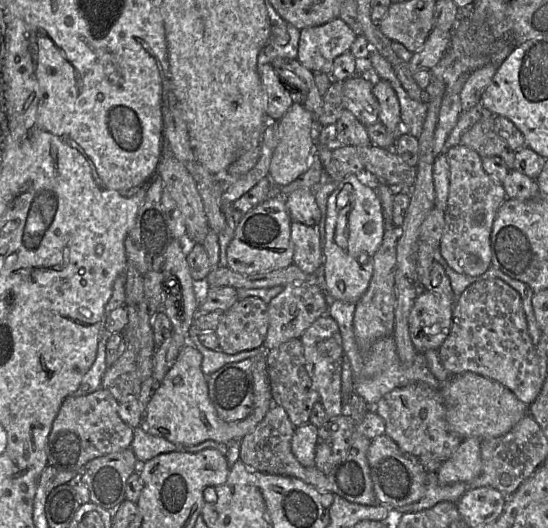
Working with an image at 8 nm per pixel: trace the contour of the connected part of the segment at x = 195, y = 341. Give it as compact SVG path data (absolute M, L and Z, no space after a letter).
M193 323L190 328L189 343L194 345L196 349L202 354L202 371L205 376L211 375L228 363L239 362L245 359L254 358L259 354L266 354L267 357L267 350L264 346L253 350L242 351L234 355L227 354L220 349L208 349L200 342L198 333L202 332L199 332Z

